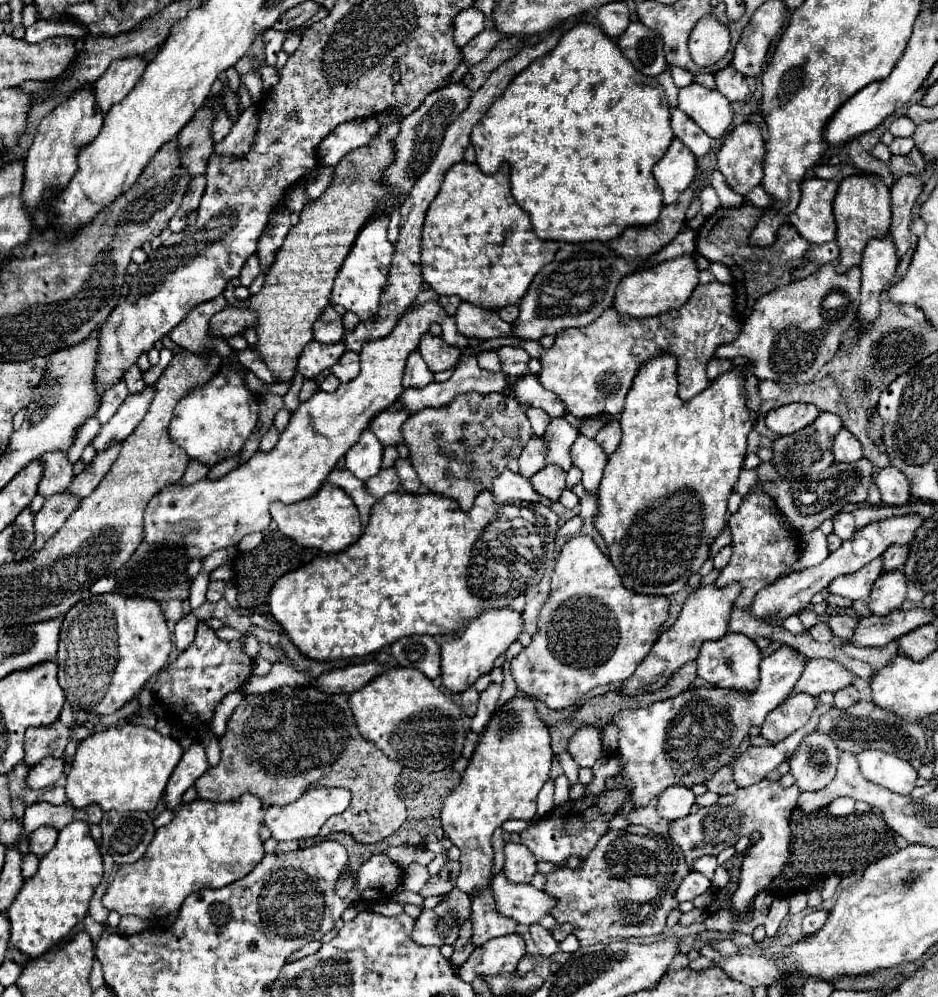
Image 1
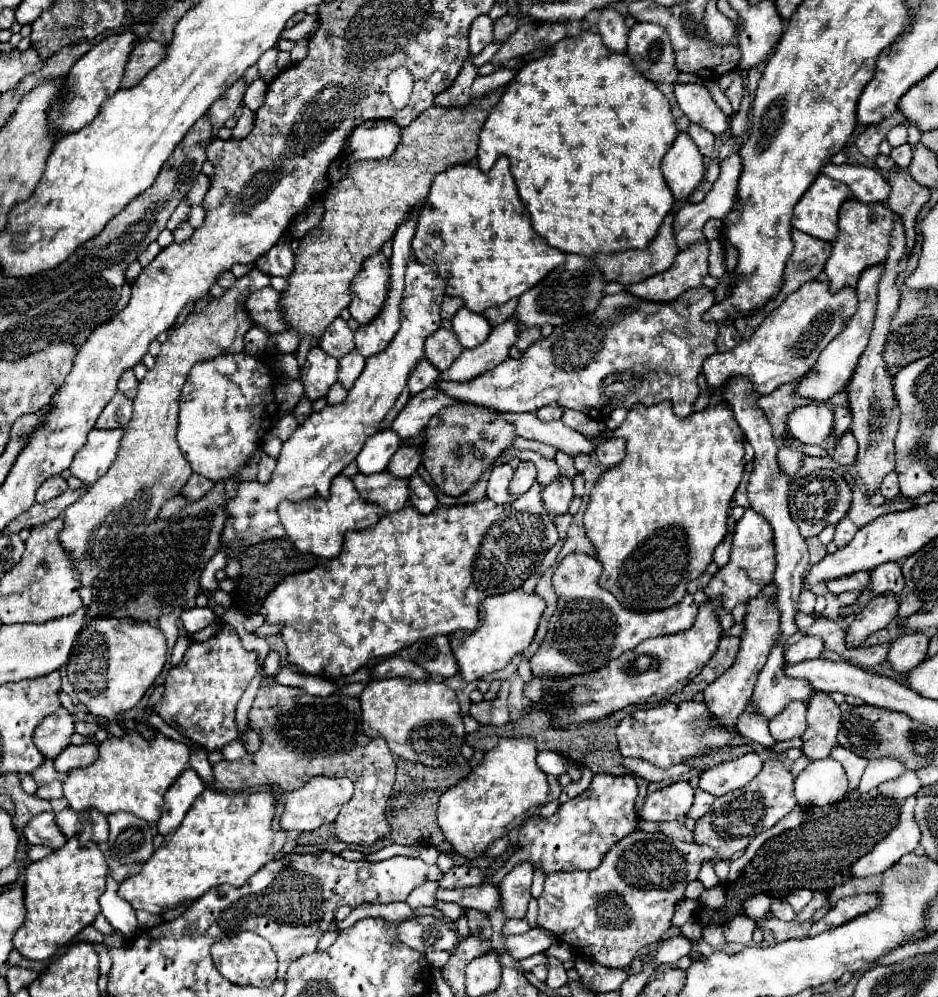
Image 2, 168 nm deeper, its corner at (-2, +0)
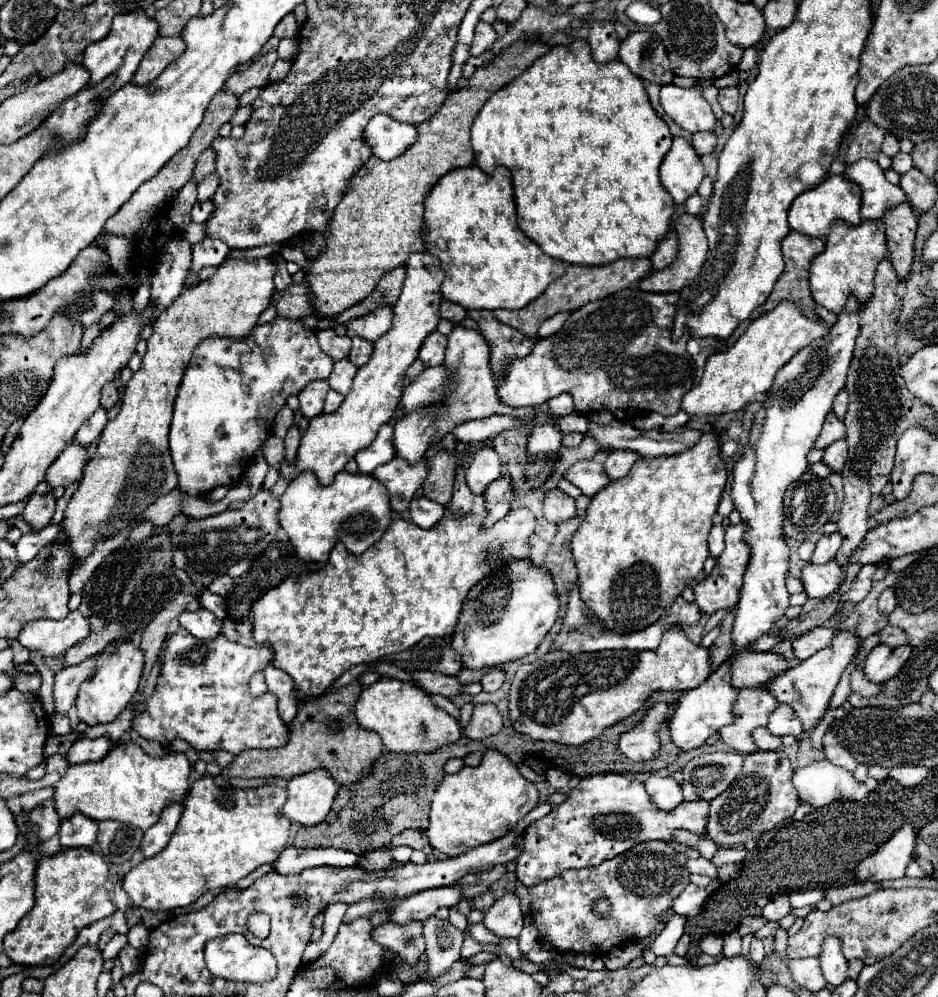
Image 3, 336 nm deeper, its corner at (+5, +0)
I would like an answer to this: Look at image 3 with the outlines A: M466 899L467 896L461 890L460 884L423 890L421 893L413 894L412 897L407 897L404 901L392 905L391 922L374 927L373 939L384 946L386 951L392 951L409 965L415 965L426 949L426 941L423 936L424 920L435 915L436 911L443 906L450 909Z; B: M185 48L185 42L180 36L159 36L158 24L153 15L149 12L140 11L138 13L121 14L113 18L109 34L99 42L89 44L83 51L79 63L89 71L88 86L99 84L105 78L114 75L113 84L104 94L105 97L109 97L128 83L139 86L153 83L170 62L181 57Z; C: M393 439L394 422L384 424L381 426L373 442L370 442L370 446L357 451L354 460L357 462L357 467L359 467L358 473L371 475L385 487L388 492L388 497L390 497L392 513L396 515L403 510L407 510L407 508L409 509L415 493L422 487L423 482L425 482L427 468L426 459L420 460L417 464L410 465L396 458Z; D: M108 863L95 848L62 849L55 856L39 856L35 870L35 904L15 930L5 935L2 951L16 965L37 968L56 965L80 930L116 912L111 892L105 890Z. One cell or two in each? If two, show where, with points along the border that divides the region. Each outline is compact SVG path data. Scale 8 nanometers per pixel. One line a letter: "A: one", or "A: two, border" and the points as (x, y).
A: two, border (423, 921), (411, 919), (402, 923), (391, 922)
B: two, border (157, 34), (136, 67), (131, 78), (132, 82)
C: two, border (395, 457), (379, 465), (369, 474)
D: one

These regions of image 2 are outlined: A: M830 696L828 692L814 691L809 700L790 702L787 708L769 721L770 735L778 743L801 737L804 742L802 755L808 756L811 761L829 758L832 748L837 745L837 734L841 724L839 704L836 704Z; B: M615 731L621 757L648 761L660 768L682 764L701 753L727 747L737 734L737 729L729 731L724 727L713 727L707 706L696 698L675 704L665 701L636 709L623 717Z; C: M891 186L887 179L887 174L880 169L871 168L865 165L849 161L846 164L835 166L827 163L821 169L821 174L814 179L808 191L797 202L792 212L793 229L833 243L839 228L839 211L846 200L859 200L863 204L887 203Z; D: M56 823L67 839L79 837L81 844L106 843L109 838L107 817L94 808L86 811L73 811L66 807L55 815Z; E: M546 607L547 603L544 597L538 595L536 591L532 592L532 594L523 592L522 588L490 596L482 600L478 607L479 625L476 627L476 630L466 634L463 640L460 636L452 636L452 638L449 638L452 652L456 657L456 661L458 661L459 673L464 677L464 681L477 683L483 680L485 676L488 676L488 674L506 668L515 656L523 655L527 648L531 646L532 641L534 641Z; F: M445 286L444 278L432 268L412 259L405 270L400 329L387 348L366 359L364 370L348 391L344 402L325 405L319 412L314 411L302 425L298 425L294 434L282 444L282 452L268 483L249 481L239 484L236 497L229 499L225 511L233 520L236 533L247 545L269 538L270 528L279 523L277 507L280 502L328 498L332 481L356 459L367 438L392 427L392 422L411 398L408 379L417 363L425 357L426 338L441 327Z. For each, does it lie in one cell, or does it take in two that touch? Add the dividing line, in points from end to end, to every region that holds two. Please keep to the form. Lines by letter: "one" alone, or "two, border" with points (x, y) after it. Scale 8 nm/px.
A: two, border (805, 701), (806, 727), (801, 736)
B: one
C: two, border (821, 173), (841, 181), (852, 193), (853, 198)
D: one
E: one
F: one

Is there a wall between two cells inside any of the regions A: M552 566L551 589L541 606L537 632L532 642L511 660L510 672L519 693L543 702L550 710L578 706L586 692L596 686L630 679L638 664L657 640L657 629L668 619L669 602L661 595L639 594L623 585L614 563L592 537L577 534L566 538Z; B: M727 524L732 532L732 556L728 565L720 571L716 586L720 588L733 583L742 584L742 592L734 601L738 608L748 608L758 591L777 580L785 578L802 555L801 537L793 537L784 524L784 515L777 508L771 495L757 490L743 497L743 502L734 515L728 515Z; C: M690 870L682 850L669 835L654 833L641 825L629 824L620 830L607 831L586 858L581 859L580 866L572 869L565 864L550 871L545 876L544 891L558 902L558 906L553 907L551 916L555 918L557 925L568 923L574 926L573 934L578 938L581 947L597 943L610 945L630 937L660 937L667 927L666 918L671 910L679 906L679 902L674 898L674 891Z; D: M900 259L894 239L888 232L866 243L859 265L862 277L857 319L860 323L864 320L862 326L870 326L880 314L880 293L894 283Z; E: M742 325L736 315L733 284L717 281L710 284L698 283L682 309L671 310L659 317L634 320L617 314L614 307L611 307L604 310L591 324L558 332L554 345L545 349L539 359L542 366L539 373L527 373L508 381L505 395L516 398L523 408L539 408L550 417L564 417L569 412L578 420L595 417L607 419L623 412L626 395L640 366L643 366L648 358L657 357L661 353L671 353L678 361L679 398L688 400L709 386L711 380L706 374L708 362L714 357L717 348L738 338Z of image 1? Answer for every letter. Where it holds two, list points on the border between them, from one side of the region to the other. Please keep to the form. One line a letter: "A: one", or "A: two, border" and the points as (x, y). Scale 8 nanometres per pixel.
A: one
B: one
C: one
D: one
E: two, border (537, 374), (541, 385), (550, 390), (565, 405), (567, 411)

